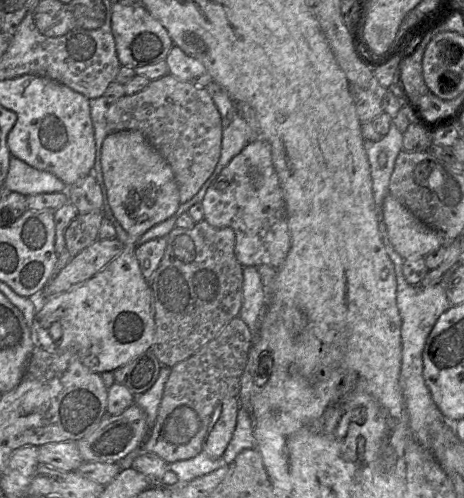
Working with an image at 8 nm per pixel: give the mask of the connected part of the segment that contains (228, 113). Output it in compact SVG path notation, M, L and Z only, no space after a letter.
M214 81L204 88L206 88L211 96L221 117L221 153L213 173L196 195L188 201L187 208L184 212L188 212L194 204L202 202L207 189L215 181L222 169L251 142L251 128L238 113L236 104L230 98L227 91Z

